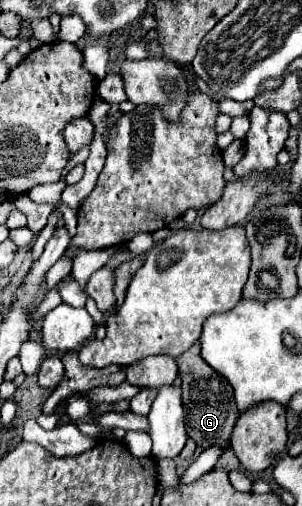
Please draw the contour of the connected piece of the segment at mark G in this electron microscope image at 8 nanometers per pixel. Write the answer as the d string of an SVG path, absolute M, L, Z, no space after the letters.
M195 343L189 351L185 351L175 361L179 365L181 381L183 381L183 407L187 415L187 435L203 449L211 445L221 445L223 449L227 449L233 425L239 417L239 409L233 397L233 387L227 383L225 377L221 377L203 361L203 357L199 355L199 343Z

